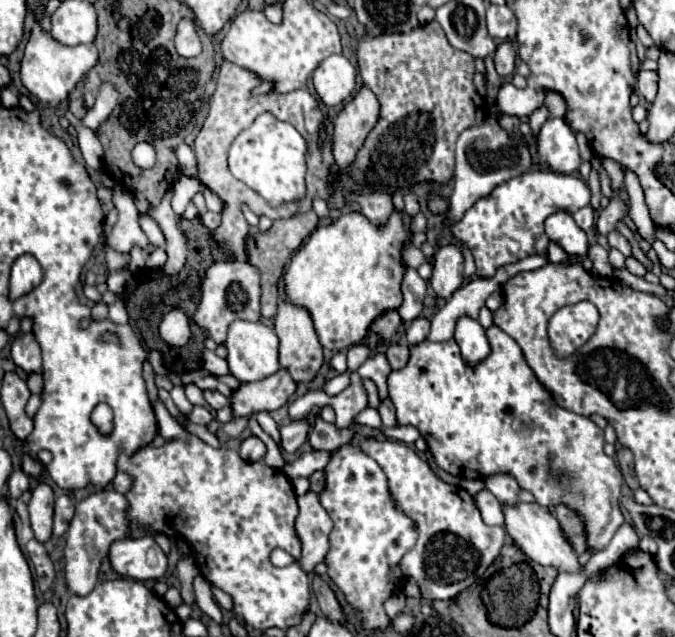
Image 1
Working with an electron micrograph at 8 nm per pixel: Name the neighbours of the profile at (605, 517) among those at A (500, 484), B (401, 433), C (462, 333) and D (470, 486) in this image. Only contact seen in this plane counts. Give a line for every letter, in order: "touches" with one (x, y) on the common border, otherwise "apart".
A: touches (507, 473)
B: touches (413, 427)
C: touches (478, 361)
D: touches (472, 478)

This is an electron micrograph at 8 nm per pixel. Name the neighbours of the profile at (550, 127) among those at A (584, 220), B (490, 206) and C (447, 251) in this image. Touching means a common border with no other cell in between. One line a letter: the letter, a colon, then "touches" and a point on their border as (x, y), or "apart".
A: apart
B: touches (556, 171)
C: apart

